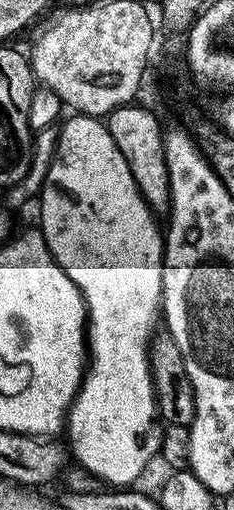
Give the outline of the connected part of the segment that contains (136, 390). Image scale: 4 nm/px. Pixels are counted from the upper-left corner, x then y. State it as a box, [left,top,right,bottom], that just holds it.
[38,116,164,488]

